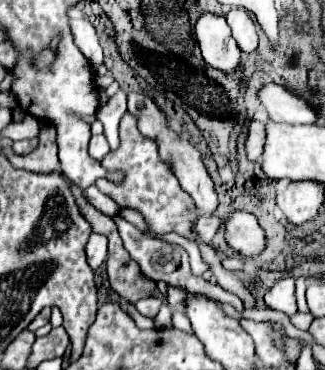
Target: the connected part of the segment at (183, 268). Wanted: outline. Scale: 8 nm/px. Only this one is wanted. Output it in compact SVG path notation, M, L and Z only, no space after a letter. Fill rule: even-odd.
M124 218L116 220L116 224L118 224L118 232L120 232L122 240L124 240L124 248L132 254L132 260L138 262L138 266L142 268L142 272L144 272L148 278L152 278L152 280L156 280L156 282L166 282L166 284L172 284L172 286L186 288L190 294L194 294L194 292L208 294L208 296L214 298L214 300L220 300L220 302L226 302L226 304L234 306L238 312L244 310L244 304L242 304L242 300L240 300L236 294L232 294L232 292L220 288L218 284L214 286L214 284L210 284L210 282L206 282L206 280L202 280L202 278L192 276L190 264L188 264L188 254L186 254L186 250L184 250L182 246L176 246L176 244L158 240L158 238L154 238L154 236L150 236L150 234L144 234L144 232L140 232L136 226L132 226L130 222L126 222Z

